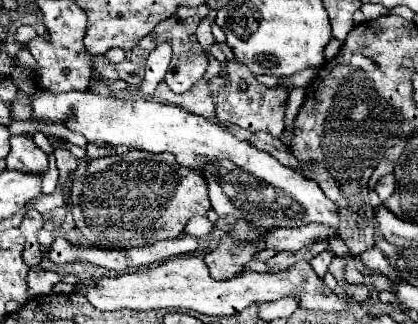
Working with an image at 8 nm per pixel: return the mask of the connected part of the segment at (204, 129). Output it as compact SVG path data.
M36 90L30 98L32 114L38 120L62 124L68 130L82 134L88 142L146 150L152 154L174 154L182 168L198 170L204 176L212 208L218 216L246 220L264 230L310 223L326 224L336 232L340 228L336 204L324 196L314 180L302 176L294 168L286 168L268 152L232 136L224 126L202 116L190 114L178 106L100 96L90 90L64 94Z

